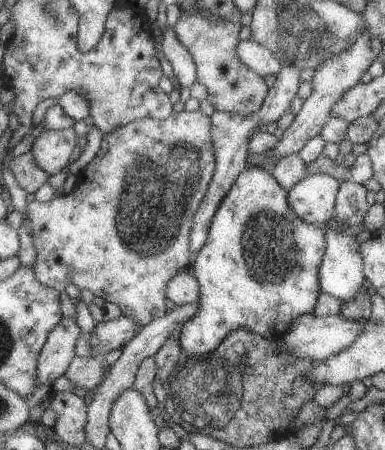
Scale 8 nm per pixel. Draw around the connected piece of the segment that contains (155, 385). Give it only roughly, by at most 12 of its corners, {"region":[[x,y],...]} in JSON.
{"region":[[154,355],[139,363],[131,387],[149,410],[165,400]]}

